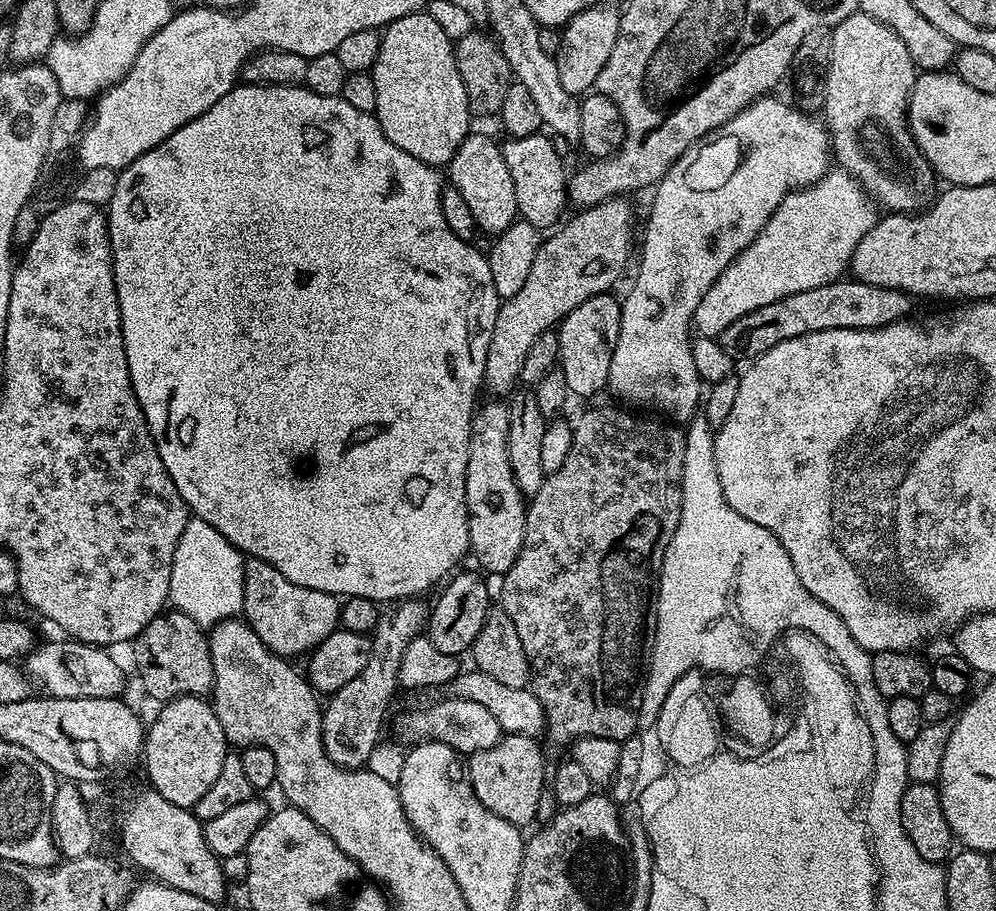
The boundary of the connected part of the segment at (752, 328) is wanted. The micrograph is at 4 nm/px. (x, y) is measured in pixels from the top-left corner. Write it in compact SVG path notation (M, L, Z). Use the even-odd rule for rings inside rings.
M841 278L826 286L802 290L778 302L770 302L770 306L762 306L762 310L754 310L738 318L738 322L726 326L726 330L722 330L718 339L733 358L745 356L745 361L751 362L757 356L766 354L766 350L778 346L778 342L802 338L802 334L814 334L818 330L881 328L896 320L905 319L911 313L908 311L911 310L912 304L913 297L904 292L874 286L855 278Z

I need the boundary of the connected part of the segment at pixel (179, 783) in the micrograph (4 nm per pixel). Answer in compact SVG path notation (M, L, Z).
M176 696L172 700L159 705L160 713L147 725L142 749L142 761L148 771L147 783L166 802L174 802L174 806L182 806L192 810L199 799L211 789L222 771L223 760L230 752L226 734L222 730L222 722L218 722L216 712L211 703L202 696Z

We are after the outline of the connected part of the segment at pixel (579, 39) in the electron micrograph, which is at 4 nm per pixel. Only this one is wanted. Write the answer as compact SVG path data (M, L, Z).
M598 2L594 7L582 10L563 25L560 49L557 50L555 58L558 79L570 95L579 97L595 85L598 74L602 74L602 66L606 66L606 58L610 58L610 50L614 50L619 29L620 12L604 2Z

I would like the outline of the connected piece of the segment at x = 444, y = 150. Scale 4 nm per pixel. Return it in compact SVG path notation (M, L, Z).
M427 11L406 14L387 24L380 32L380 49L371 74L378 94L378 106L374 115L386 138L394 142L398 150L414 154L414 158L418 158L424 164L448 165L454 158L458 146L462 146L462 142L470 134L466 86L462 86L462 74L458 74L454 40L446 35Z

